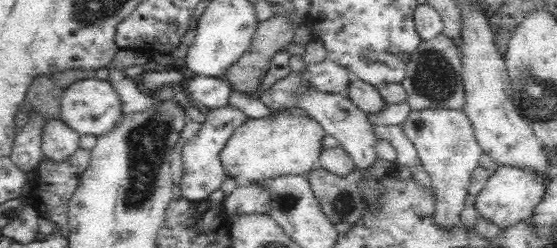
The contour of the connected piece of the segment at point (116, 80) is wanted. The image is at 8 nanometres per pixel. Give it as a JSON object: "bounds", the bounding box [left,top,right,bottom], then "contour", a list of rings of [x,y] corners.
{"bounds":[109,69,156,114],"contour":[[[110,69],[111,76],[109,77],[112,86],[116,88],[116,92],[120,94],[122,100],[122,110],[125,114],[144,113],[148,109],[154,107],[156,97],[143,92],[139,86],[137,78],[124,80],[122,72],[124,69]]]}

